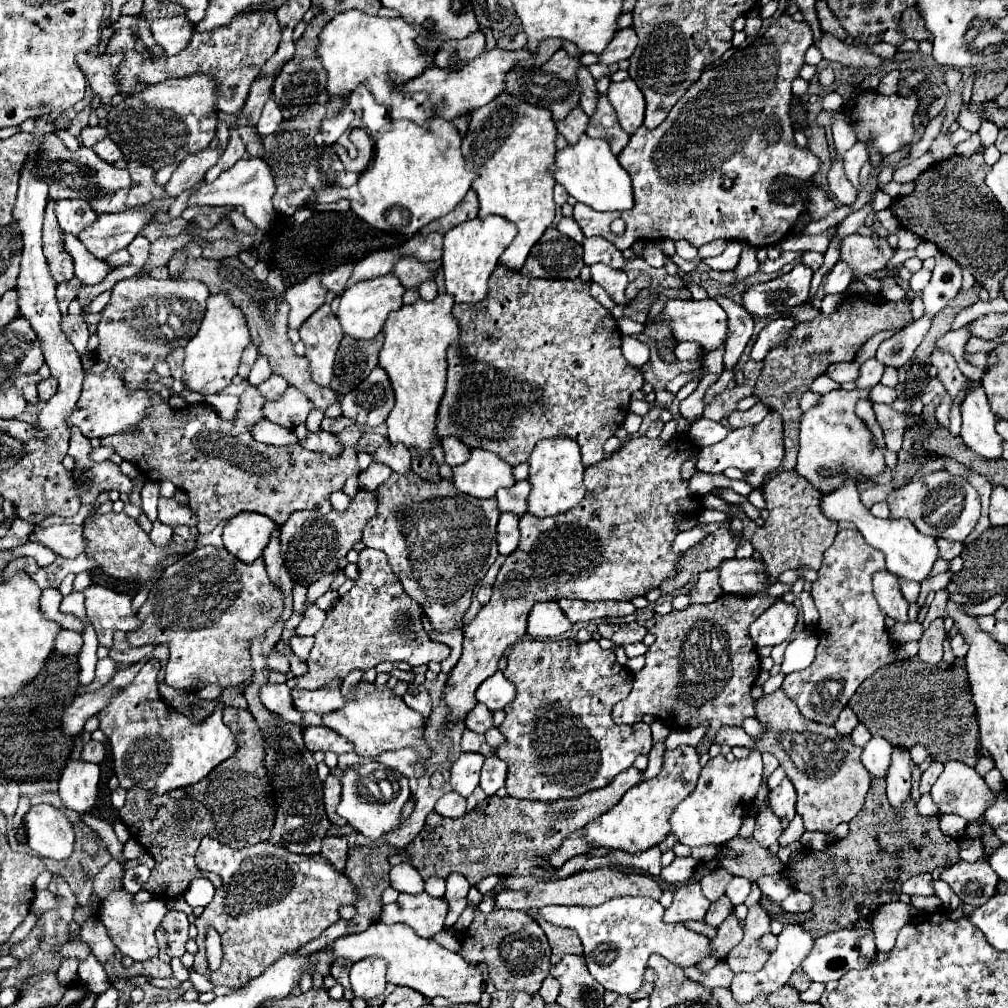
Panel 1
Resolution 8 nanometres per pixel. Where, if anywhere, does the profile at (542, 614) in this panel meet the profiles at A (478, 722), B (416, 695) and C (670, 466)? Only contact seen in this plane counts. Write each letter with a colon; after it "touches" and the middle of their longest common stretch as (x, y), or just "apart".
A: apart
B: apart
C: touches (532, 608)

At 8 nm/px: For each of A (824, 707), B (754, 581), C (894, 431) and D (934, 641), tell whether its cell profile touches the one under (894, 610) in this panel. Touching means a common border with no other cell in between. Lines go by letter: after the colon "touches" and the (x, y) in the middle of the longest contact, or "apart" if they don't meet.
A: touches (873, 591)
B: apart
C: apart
D: apart

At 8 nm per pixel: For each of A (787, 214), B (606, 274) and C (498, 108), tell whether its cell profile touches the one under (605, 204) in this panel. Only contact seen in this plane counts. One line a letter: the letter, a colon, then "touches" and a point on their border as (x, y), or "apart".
A: touches (616, 210)
B: apart
C: touches (550, 167)

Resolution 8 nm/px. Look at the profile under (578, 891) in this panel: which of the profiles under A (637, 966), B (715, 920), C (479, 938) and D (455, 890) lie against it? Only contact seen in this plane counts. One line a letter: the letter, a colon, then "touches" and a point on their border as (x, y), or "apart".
A: touches (594, 905)
B: apart
C: touches (511, 909)
D: apart

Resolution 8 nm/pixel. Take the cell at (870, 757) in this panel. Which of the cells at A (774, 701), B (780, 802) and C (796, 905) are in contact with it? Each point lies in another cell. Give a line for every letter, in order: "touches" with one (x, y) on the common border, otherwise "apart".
A: touches (864, 766)
B: apart
C: apart

